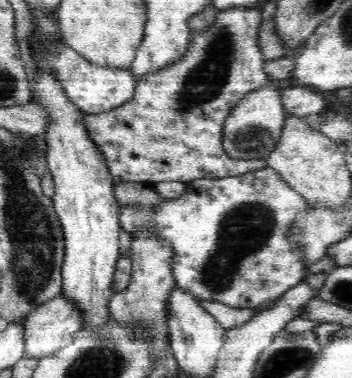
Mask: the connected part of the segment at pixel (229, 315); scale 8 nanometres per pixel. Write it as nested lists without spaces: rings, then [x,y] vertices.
[[[198,299],[199,305],[207,311],[225,330],[238,327],[240,324],[251,320],[255,314],[273,306],[277,299],[267,301],[265,304],[255,308],[235,308],[215,301]]]

